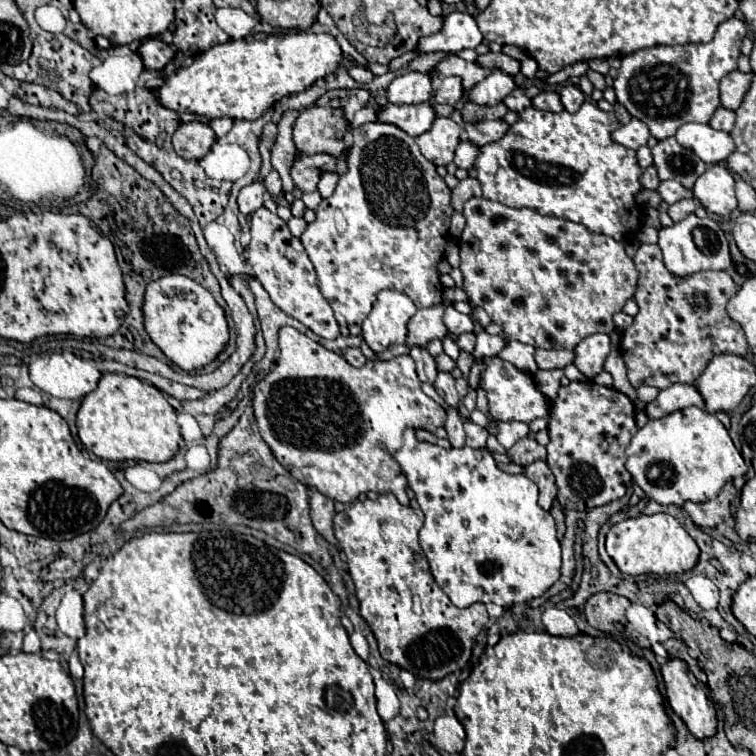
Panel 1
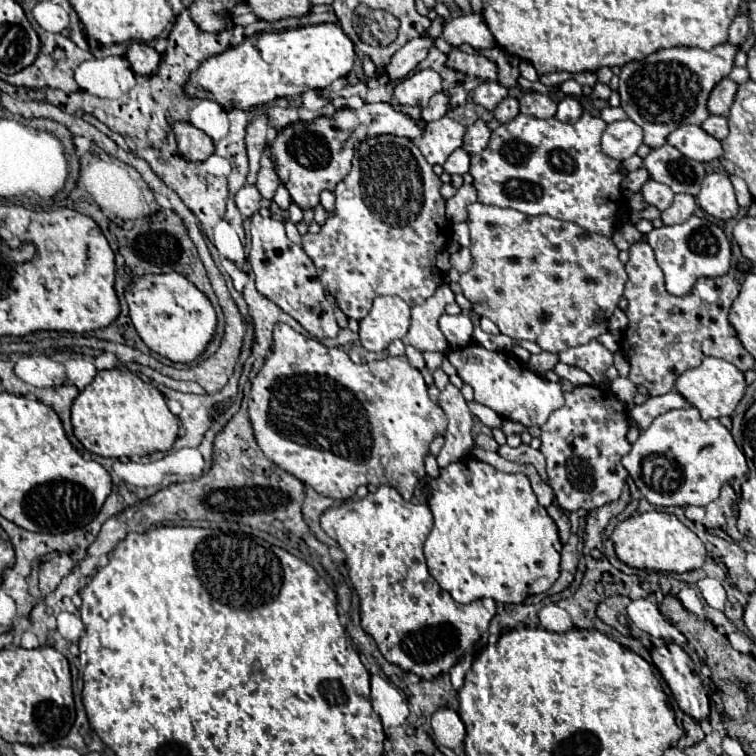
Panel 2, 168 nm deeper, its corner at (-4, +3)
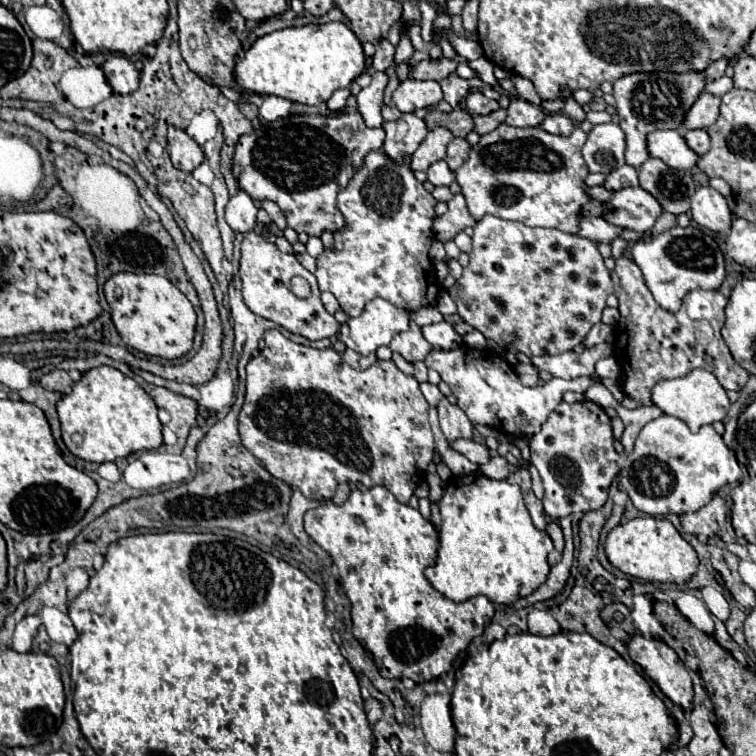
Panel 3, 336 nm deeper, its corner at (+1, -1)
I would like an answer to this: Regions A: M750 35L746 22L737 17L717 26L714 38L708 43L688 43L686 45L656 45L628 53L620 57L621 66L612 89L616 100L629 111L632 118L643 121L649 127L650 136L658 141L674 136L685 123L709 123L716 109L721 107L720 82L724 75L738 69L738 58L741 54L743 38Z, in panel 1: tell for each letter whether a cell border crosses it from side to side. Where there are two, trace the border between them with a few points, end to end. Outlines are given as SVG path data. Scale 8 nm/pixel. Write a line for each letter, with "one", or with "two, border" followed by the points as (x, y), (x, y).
A: one

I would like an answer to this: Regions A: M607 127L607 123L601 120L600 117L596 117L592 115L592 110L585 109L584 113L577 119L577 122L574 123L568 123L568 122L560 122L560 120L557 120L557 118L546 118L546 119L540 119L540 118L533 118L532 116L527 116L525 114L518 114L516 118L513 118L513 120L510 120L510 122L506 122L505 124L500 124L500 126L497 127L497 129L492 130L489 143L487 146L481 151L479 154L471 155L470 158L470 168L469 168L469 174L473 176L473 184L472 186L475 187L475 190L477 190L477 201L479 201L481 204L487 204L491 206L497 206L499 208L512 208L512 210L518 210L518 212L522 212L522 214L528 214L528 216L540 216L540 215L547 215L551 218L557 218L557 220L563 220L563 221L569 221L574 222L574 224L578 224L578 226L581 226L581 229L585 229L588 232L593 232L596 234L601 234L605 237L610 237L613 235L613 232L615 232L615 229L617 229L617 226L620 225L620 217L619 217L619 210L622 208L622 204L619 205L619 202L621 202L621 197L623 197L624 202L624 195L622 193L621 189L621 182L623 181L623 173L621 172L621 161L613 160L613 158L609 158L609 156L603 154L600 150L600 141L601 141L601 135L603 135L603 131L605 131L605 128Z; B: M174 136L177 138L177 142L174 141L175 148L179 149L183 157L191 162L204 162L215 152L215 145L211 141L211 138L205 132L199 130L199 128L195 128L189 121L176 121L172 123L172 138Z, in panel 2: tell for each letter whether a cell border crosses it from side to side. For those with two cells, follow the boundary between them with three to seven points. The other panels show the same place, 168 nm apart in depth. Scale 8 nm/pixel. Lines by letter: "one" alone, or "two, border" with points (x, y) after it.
A: one
B: one

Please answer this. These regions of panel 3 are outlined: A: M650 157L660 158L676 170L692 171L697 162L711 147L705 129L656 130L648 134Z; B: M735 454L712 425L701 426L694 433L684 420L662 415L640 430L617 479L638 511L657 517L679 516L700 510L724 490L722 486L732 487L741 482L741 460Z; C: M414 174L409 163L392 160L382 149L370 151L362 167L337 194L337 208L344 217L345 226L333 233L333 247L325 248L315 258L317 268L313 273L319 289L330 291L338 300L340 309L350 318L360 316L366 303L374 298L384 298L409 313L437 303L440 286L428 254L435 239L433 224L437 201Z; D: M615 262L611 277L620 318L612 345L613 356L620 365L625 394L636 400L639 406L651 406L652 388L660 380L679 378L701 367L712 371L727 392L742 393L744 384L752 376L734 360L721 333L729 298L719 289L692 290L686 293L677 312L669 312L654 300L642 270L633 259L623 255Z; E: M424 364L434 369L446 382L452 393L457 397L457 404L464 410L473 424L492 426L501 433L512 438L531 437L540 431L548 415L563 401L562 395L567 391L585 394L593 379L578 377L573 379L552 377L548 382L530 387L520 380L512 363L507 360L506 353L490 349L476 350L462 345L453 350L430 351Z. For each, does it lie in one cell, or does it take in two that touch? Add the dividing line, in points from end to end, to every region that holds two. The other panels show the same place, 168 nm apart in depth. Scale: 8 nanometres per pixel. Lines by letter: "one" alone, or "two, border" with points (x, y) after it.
A: two, border (681, 130), (680, 134), (685, 141), (700, 156)
B: one
C: one
D: one
E: one

